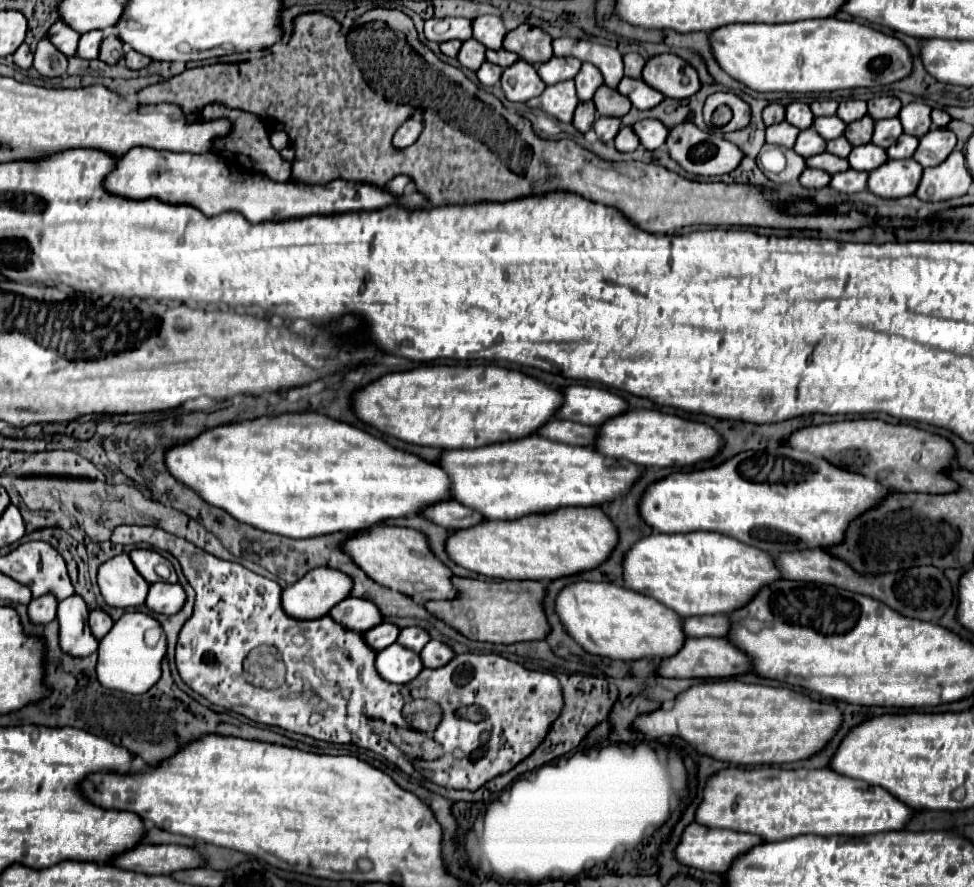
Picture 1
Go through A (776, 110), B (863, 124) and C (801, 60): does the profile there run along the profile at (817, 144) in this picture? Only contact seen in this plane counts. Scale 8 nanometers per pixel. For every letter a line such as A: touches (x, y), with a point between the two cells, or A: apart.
A: apart
B: apart
C: apart

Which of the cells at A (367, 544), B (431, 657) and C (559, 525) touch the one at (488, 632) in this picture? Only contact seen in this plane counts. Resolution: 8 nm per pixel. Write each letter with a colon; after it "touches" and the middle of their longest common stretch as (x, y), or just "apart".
A: touches (455, 587)
B: apart
C: touches (517, 579)

